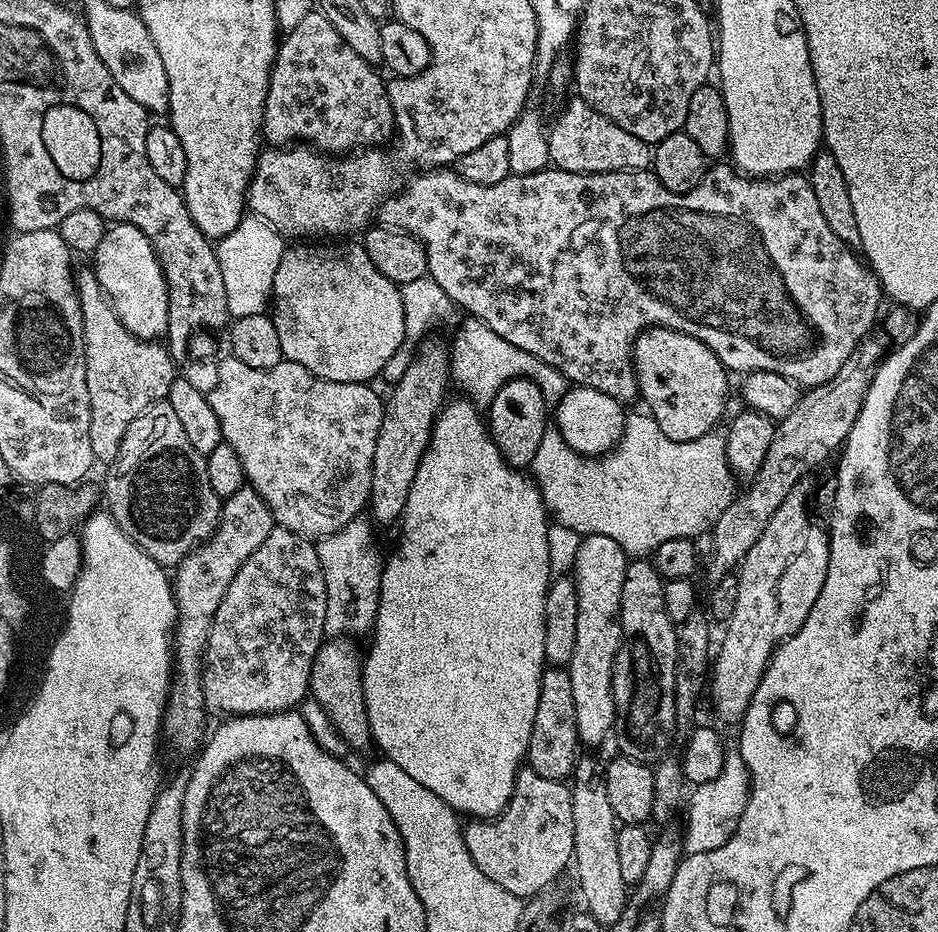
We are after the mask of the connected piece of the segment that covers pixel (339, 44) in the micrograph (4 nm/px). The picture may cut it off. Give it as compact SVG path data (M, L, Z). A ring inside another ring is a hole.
M313 10L310 14L306 14L306 18L302 18L302 22L298 22L298 26L294 26L294 30L283 33L276 49L276 63L272 66L264 107L263 139L272 146L291 146L297 142L311 142L325 154L348 154L353 150L363 150L369 146L380 146L385 143L383 140L393 139L394 121L386 80L385 77L380 77L376 71L377 69L373 65L366 62L366 58L354 54L354 50L350 50L350 46L346 46L346 42L342 42L342 34L338 34L338 30L334 30L334 26L330 26L330 22L320 11Z

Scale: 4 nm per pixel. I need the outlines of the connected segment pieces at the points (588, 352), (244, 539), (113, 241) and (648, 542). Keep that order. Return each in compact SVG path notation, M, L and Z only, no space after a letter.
M716 162L716 163L713 163L713 164L712 164L712 165L711 165L711 167L709 167L709 169L708 169L708 171L707 171L707 172L705 172L705 174L704 174L704 177L703 177L703 178L702 178L702 182L701 182L701 183L700 183L700 184L699 184L699 186L698 186L698 187L697 187L697 188L695 188L695 189L694 189L694 190L690 190L690 191L689 191L689 192L687 192L687 193L686 193L686 194L674 194L674 193L673 193L673 192L671 192L671 191L670 191L670 190L666 190L666 189L665 189L665 188L664 188L664 187L663 187L663 186L662 186L662 182L661 182L661 181L660 181L660 179L658 179L658 177L657 177L657 176L656 176L656 173L655 173L655 172L653 172L653 171L651 171L651 170L645 170L645 171L643 171L643 172L567 172L567 171L566 171L566 170L562 170L562 169L561 169L561 168L557 168L557 167L555 167L555 166L549 166L549 167L546 167L546 168L544 168L544 169L543 169L543 170L542 170L542 171L541 171L541 172L535 172L535 173L534 173L534 174L526 174L526 175L525 175L525 176L514 176L514 175L511 175L511 174L510 174L510 175L508 175L508 176L507 176L507 178L505 178L505 180L503 180L503 181L502 181L502 182L498 182L498 183L497 183L497 184L495 184L495 185L494 185L494 186L482 186L482 185L481 185L481 184L475 184L475 183L474 183L474 182L466 182L466 178L462 178L462 177L461 177L461 176L459 176L459 174L458 174L458 173L456 173L456 172L455 172L455 170L453 170L453 169L452 169L452 168L451 168L451 167L448 167L448 166L445 166L445 167L442 167L442 168L434 168L434 169L431 169L431 170L420 170L420 171L417 171L417 172L416 172L416 173L415 173L415 175L413 175L413 176L416 176L416 177L414 177L414 178L413 178L413 180L412 180L412 181L410 181L410 182L409 182L409 184L408 184L408 185L406 185L406 186L405 186L405 188L404 188L404 185L403 185L403 187L401 187L401 188L400 188L400 189L399 189L399 191L397 191L397 192L396 192L396 193L395 193L395 194L393 194L393 195L391 195L391 196L389 196L389 197L388 197L388 199L387 199L387 200L385 200L385 201L384 201L384 203L383 203L383 204L381 204L381 206L380 206L380 211L379 211L379 213L378 213L378 220L379 220L379 223L380 223L380 224L381 224L381 225L384 225L384 226L387 226L387 227L390 227L390 228L397 228L397 230L398 230L398 231L400 231L400 232L408 232L408 233L409 233L409 234L410 234L410 235L412 235L412 236L413 236L413 237L414 237L414 238L418 238L418 242L419 242L419 243L420 243L420 245L422 245L422 246L423 246L423 247L424 247L424 250L425 250L425 252L426 252L426 262L427 262L427 263L428 263L428 275L430 275L430 276L432 276L432 277L433 277L433 278L434 278L434 282L438 282L438 286L442 286L442 290L446 290L446 294L447 294L447 295L448 295L448 297L449 297L449 298L451 298L451 299L452 299L452 303L453 303L453 305L455 305L455 307L456 307L456 308L457 308L457 309L459 309L459 308L461 308L461 310L462 310L462 311L464 311L464 312L468 312L468 313L464 313L464 314L467 314L467 315L468 315L468 316L469 316L469 317L471 317L471 319L474 319L474 320L481 320L481 321L482 321L482 322L483 322L483 323L484 323L484 324L485 324L485 325L486 325L486 326L490 326L490 330L494 330L494 334L498 334L498 338L506 338L506 342L510 342L510 346L518 346L518 347L519 347L519 348L521 348L521 349L522 349L522 350L526 350L526 354L534 354L534 358L538 358L538 359L539 359L539 360L541 360L541 361L542 361L542 362L546 362L546 363L547 363L547 364L549 364L549 365L550 365L550 366L554 366L554 370L558 370L558 371L559 371L559 372L560 372L560 373L562 373L562 374L563 374L563 375L564 375L564 376L565 376L565 378L567 378L567 379L568 379L568 380L569 380L569 382L571 382L571 383L572 383L572 384L573 384L573 385L576 385L576 386L579 386L579 387L582 387L582 388L593 388L593 389L594 389L594 390L598 390L598 391L599 391L599 392L601 392L601 393L602 393L602 394L610 394L610 398L614 398L614 399L615 399L615 400L617 400L617 402L619 402L619 404L623 404L623 405L625 405L625 406L628 406L628 405L631 405L631 404L630 404L630 402L631 402L631 400L632 400L632 399L633 399L633 400L634 400L634 401L635 401L635 400L636 400L636 399L637 399L637 397L639 397L639 395L640 395L640 387L639 387L639 386L638 386L638 382L637 382L637 381L636 381L636 373L635 373L635 371L634 371L634 345L635 345L635 342L636 342L636 338L637 338L637 336L639 336L639 335L640 335L640 333L641 333L641 332L643 332L643 331L644 331L644 329L646 329L646 328L650 328L650 327L653 327L653 326L659 326L659 327L662 327L662 328L673 328L673 329L674 329L674 330L678 330L678 331L679 331L679 332L685 332L685 333L686 333L686 334L690 334L690 335L691 335L691 336L693 336L693 337L694 337L694 338L698 338L698 342L702 342L702 343L703 343L703 344L704 344L704 345L706 345L706 346L707 346L707 347L708 347L708 349L710 349L710 351L712 351L712 352L713 352L713 353L714 353L714 355L715 355L715 356L717 356L717 358L719 358L719 360L721 360L721 361L722 361L722 362L723 362L723 363L724 363L724 366L725 366L725 368L727 368L727 369L729 369L729 370L731 370L731 371L732 371L732 372L733 372L733 373L736 373L736 372L740 372L740 373L739 373L739 374L747 374L747 373L750 373L750 372L773 372L773 373L774 373L774 374L778 374L778 375L779 375L779 376L784 376L784 377L786 377L786 378L787 378L787 379L788 379L788 380L790 380L790 381L793 381L793 382L795 382L795 383L797 383L797 384L799 384L799 385L801 385L801 386L813 386L813 385L818 385L818 384L822 384L822 383L824 383L824 382L826 382L826 381L827 381L827 380L828 380L828 379L830 379L830 378L832 378L832 377L834 377L834 374L836 374L836 373L838 373L838 368L839 368L839 367L840 367L840 366L842 366L842 362L844 362L844 361L845 361L845 360L846 360L846 358L849 358L849 357L850 357L850 354L851 354L851 352L852 352L852 351L854 351L854 350L855 350L855 347L856 347L856 346L858 346L858 344L859 344L859 343L860 343L860 341L863 341L863 340L864 340L864 339L865 339L865 337L867 337L867 336L868 336L868 335L869 335L869 334L867 334L867 332L868 332L868 331L870 331L870 330L871 330L871 328L872 328L872 323L874 323L874 322L875 322L875 320L876 320L876 315L878 315L878 314L879 314L879 312L880 312L880 300L881 300L881 301L882 301L882 289L881 289L881 286L880 286L880 280L879 280L879 279L878 279L878 278L877 278L877 277L876 277L876 273L875 273L875 272L873 272L873 271L872 271L872 269L871 269L871 268L869 268L869 267L868 267L868 265L867 265L867 263L865 263L865 261L864 261L864 260L863 260L863 259L861 259L861 257L860 257L860 256L859 256L859 255L857 255L857 253L856 253L856 252L855 252L855 251L853 251L853 249L851 249L851 248L849 248L849 247L848 247L848 244L847 244L847 243L846 243L846 242L842 242L842 238L838 238L838 234L834 234L834 230L830 230L830 226L829 226L829 225L828 225L828 223L827 223L827 222L826 222L826 218L822 218L822 210L818 210L818 198L814 198L814 190L813 190L813 189L812 189L812 183L810 183L810 182L809 182L809 180L808 180L808 178L807 178L807 175L804 175L804 174L789 174L789 175L786 175L786 176L773 176L773 177L771 177L771 178L753 178L753 177L751 177L751 176L746 176L746 175L743 175L743 174L741 174L741 173L740 173L740 172L739 172L739 171L737 171L737 169L736 169L736 168L735 168L735 167L733 167L733 165L732 165L732 164L731 164L731 163L728 163L728 162L725 162L725 164L720 164L720 163L724 163L724 162Z
M250 486L242 487L234 494L223 497L220 505L220 521L217 522L212 537L198 545L190 554L186 554L186 558L182 558L180 563L175 565L176 627L172 634L174 667L172 670L172 687L168 689L168 707L164 710L162 736L166 744L169 744L180 756L190 755L189 757L191 757L201 747L206 736L206 728L204 732L206 709L200 678L204 663L204 646L208 643L214 614L218 610L218 606L222 606L222 598L226 598L226 590L230 590L230 582L234 582L234 574L238 574L238 570L242 570L242 562L246 562L246 558L250 558L250 554L254 554L254 550L258 550L258 546L262 546L262 542L266 542L266 538L272 532L273 527L272 515L263 498Z
M113 223L91 253L90 264L122 326L143 340L159 341L168 330L168 291L154 246L138 226Z
M629 411L624 417L620 441L602 456L581 456L560 437L559 431L546 431L542 442L538 442L538 454L532 459L530 475L553 521L557 520L572 532L580 532L581 537L614 538L628 557L644 558L662 546L662 542L670 542L670 538L696 538L699 532L707 533L728 504L736 499L738 480L728 465L724 436L718 433L713 430L700 440L678 442L666 438L656 419L647 411Z

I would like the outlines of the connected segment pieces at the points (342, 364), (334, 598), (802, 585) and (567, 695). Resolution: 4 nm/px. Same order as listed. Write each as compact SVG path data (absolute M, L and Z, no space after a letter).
M296 242L291 246L285 247L282 254L282 262L278 262L278 274L274 274L270 315L274 326L278 330L278 342L282 342L282 354L285 360L294 362L298 366L306 366L306 370L310 370L310 374L317 376L319 380L367 384L375 381L375 376L377 379L383 373L387 359L396 353L397 349L405 347L402 298L400 297L399 287L394 282L390 282L390 278L386 278L386 274L380 273L378 266L374 266L374 262L370 262L363 243L348 243L352 242Z
M357 518L346 522L342 530L315 541L318 562L322 562L322 578L326 582L324 630L329 637L354 638L358 632L367 633L376 623L380 575L384 565L372 528L374 524L371 519Z
M801 482L790 490L735 573L738 598L734 614L726 621L728 629L724 632L724 641L721 644L719 641L710 670L712 704L724 720L739 722L744 719L754 690L758 690L758 682L768 669L768 659L783 640L793 636L802 622L806 622L826 582L830 562L828 534L808 517L806 485Z
M545 667L538 690L538 710L534 710L534 730L530 730L527 767L542 778L567 781L576 770L576 761L581 755L582 745L578 734L578 722L574 714L574 690L570 686L567 667Z

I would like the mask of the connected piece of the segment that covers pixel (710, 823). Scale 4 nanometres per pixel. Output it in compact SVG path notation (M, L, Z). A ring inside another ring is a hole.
M725 747L724 765L718 778L695 785L687 797L688 821L682 824L684 850L687 855L697 856L710 850L718 850L718 846L722 846L732 837L742 818L742 810L746 810L749 787L748 767L746 762L742 762L739 747Z

